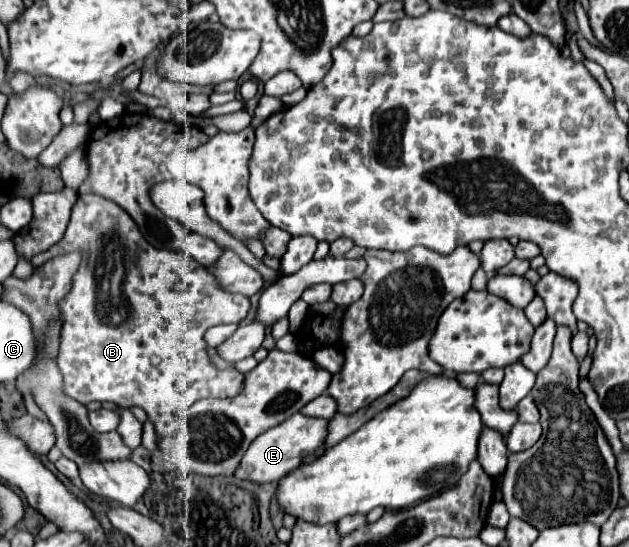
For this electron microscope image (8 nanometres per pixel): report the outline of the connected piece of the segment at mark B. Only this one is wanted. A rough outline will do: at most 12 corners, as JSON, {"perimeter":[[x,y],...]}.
{"perimeter":[[80,195],[58,303],[62,391],[142,407],[156,435],[244,375],[204,331],[244,295]]}

